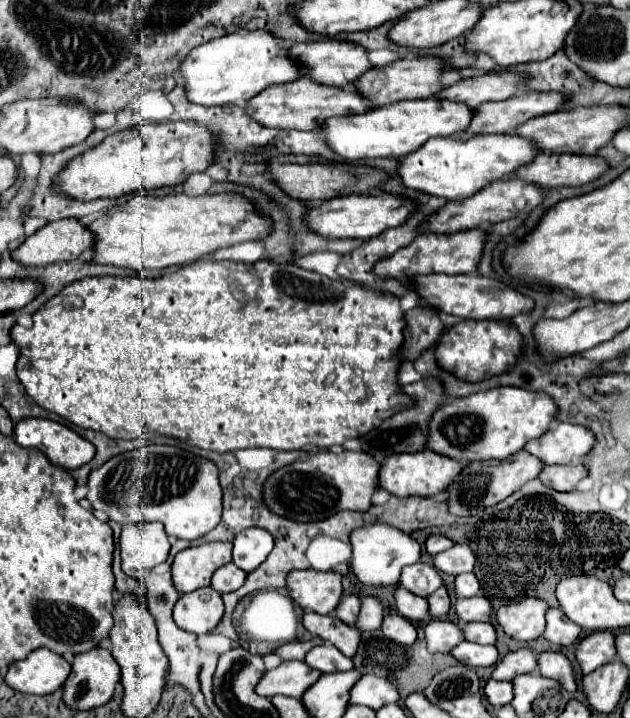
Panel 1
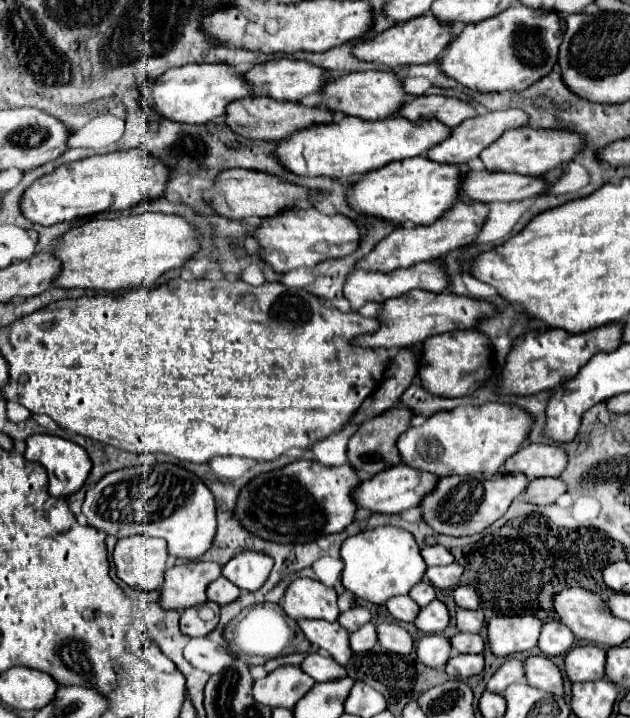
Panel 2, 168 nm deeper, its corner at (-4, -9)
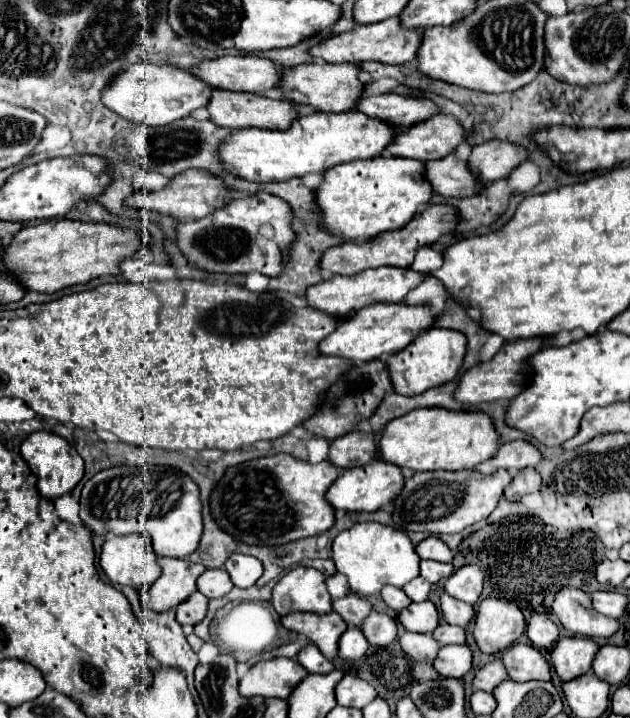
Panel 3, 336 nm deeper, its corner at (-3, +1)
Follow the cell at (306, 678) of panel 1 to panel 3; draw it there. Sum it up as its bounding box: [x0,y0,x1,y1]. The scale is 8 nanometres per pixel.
[239,658,307,698]

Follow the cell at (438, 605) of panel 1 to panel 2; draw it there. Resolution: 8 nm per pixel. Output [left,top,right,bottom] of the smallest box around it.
[414,600,450,634]

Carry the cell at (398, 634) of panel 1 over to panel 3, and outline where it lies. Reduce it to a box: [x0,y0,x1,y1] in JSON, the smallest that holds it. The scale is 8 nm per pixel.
[361,612,397,646]

